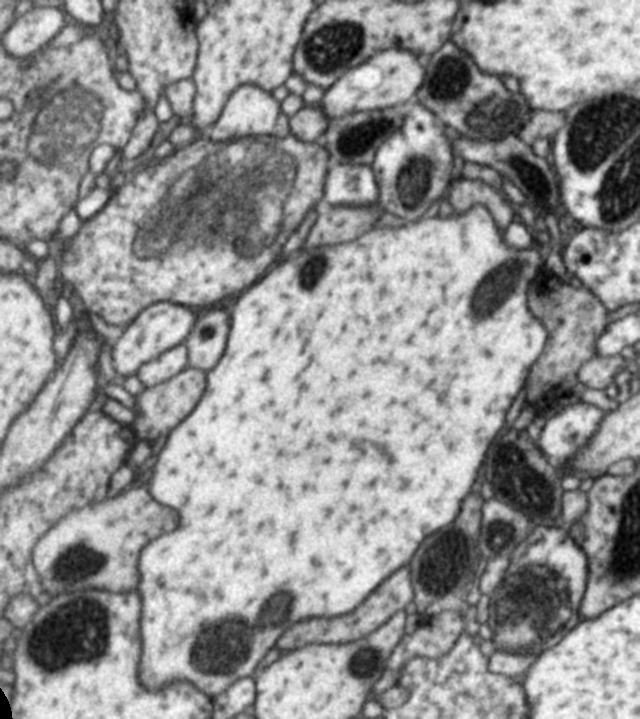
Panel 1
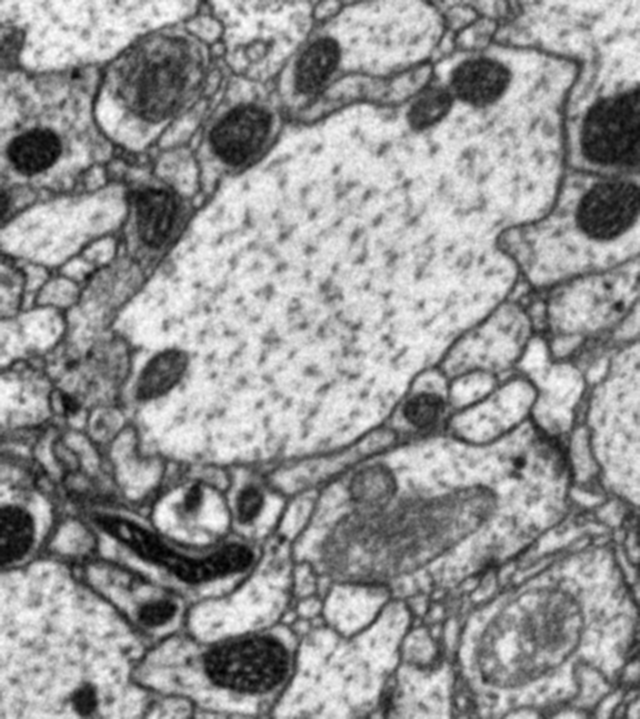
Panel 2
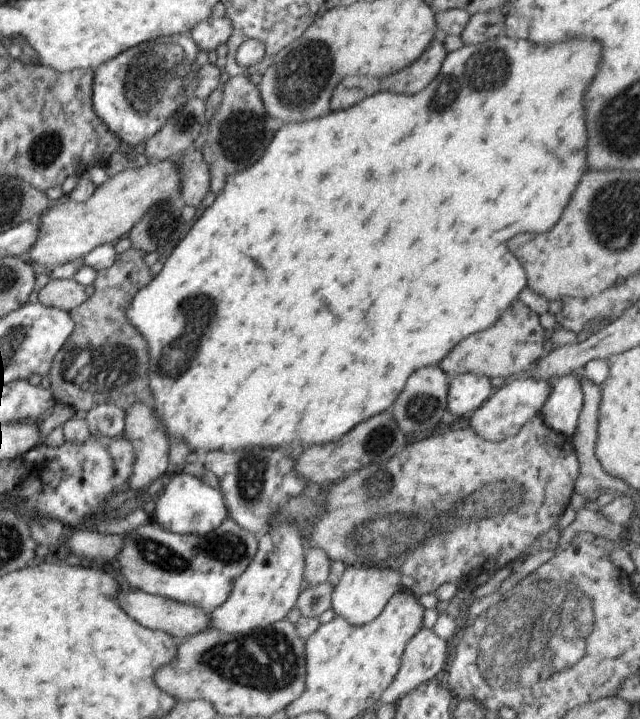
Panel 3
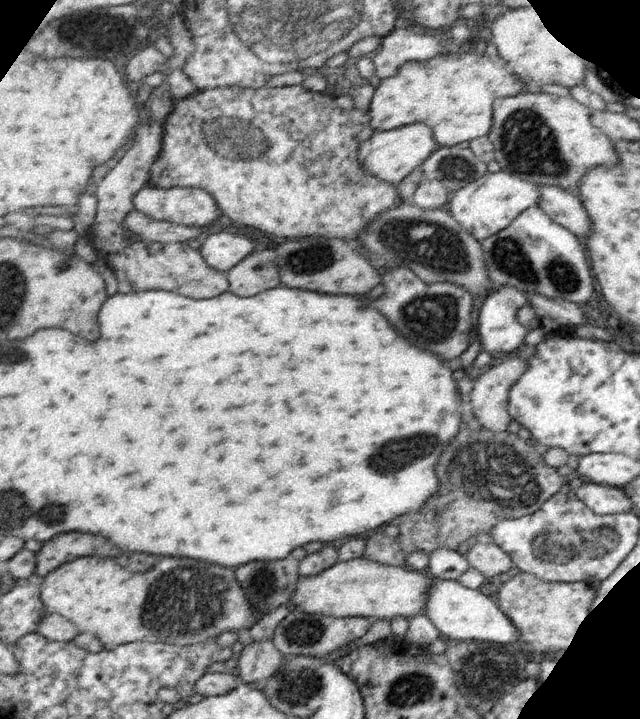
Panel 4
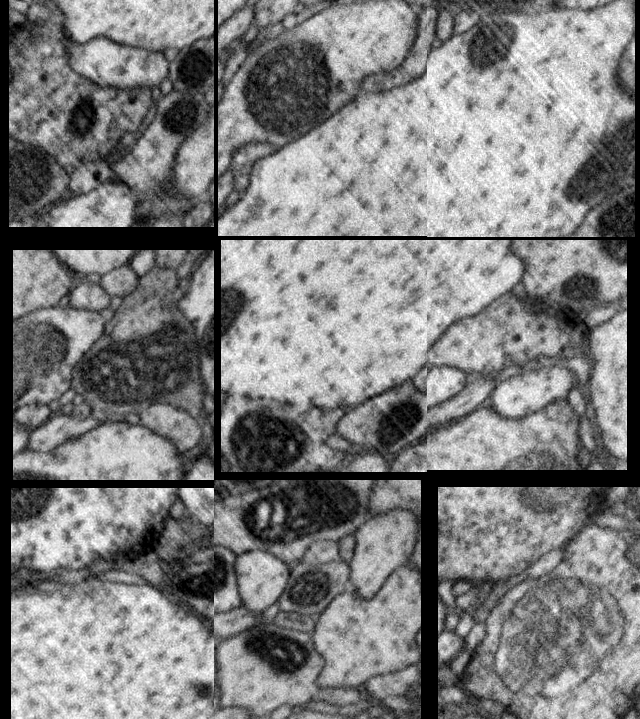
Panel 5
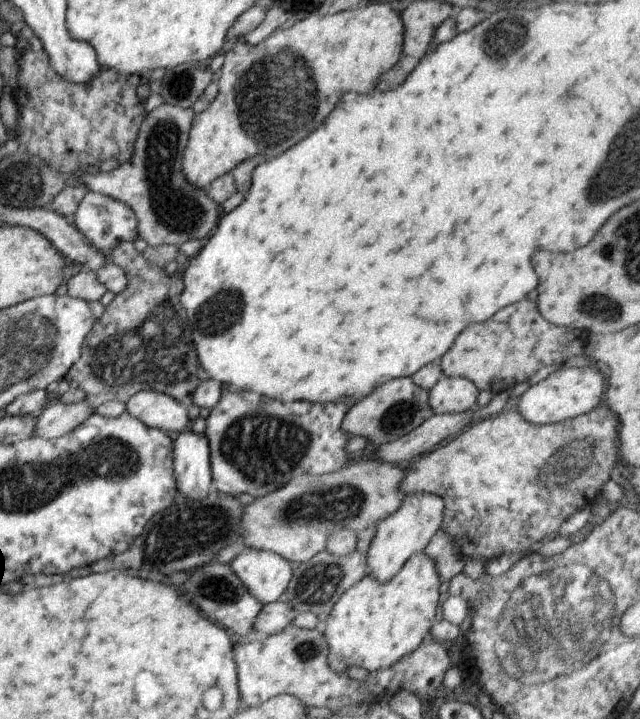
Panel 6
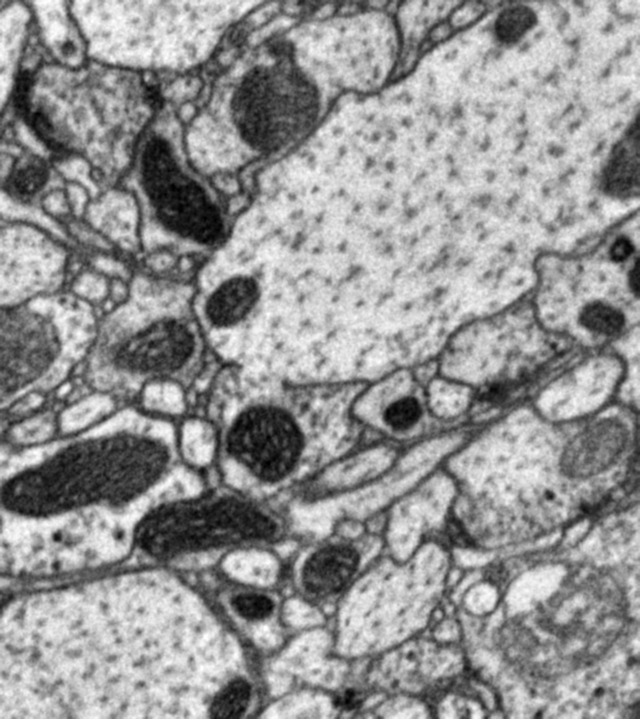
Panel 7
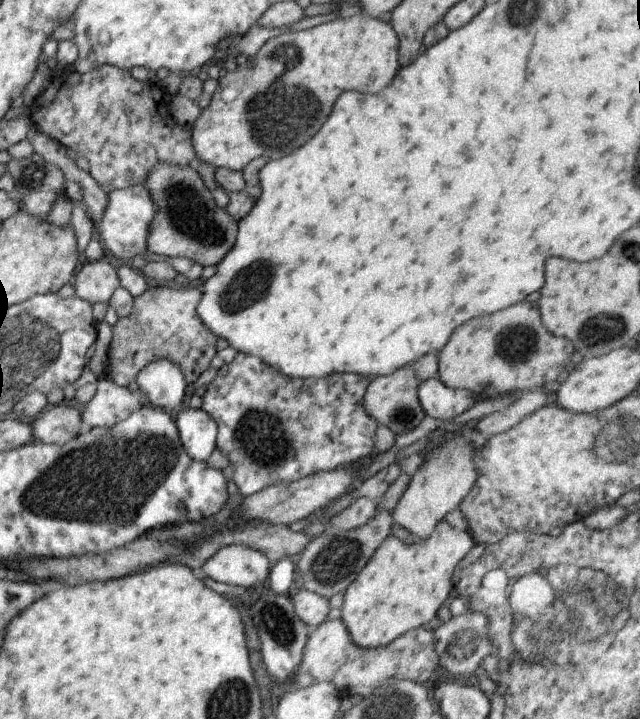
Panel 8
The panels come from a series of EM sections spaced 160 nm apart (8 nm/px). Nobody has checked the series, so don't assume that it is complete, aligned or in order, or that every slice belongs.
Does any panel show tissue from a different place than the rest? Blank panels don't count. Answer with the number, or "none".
none

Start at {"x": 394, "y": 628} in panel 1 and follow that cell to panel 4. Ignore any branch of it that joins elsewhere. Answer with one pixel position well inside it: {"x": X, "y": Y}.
{"x": 180, "y": 600}

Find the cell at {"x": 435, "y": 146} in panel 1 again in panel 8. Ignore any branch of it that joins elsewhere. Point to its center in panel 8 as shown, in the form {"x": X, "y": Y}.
{"x": 197, "y": 430}

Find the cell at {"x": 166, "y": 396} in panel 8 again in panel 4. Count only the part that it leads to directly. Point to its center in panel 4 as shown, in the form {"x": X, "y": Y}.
{"x": 487, "y": 402}

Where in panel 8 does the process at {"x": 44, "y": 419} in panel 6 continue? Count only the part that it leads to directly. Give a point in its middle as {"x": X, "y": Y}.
{"x": 113, "y": 404}

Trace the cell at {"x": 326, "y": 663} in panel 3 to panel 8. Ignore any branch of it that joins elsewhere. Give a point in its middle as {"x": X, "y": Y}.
{"x": 404, "y": 586}

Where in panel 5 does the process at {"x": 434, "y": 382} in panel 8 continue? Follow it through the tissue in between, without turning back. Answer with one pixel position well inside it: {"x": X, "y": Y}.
{"x": 440, "y": 384}

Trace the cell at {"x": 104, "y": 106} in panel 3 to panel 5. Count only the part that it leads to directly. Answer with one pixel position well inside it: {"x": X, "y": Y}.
{"x": 102, "y": 61}

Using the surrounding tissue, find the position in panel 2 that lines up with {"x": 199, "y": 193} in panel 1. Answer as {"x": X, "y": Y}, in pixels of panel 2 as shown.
{"x": 407, "y": 546}

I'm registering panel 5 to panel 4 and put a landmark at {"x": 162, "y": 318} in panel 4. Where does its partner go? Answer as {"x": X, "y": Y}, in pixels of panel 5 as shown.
{"x": 460, "y": 294}

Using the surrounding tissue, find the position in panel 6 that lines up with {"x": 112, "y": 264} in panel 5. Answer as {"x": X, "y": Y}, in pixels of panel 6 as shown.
{"x": 99, "y": 254}

